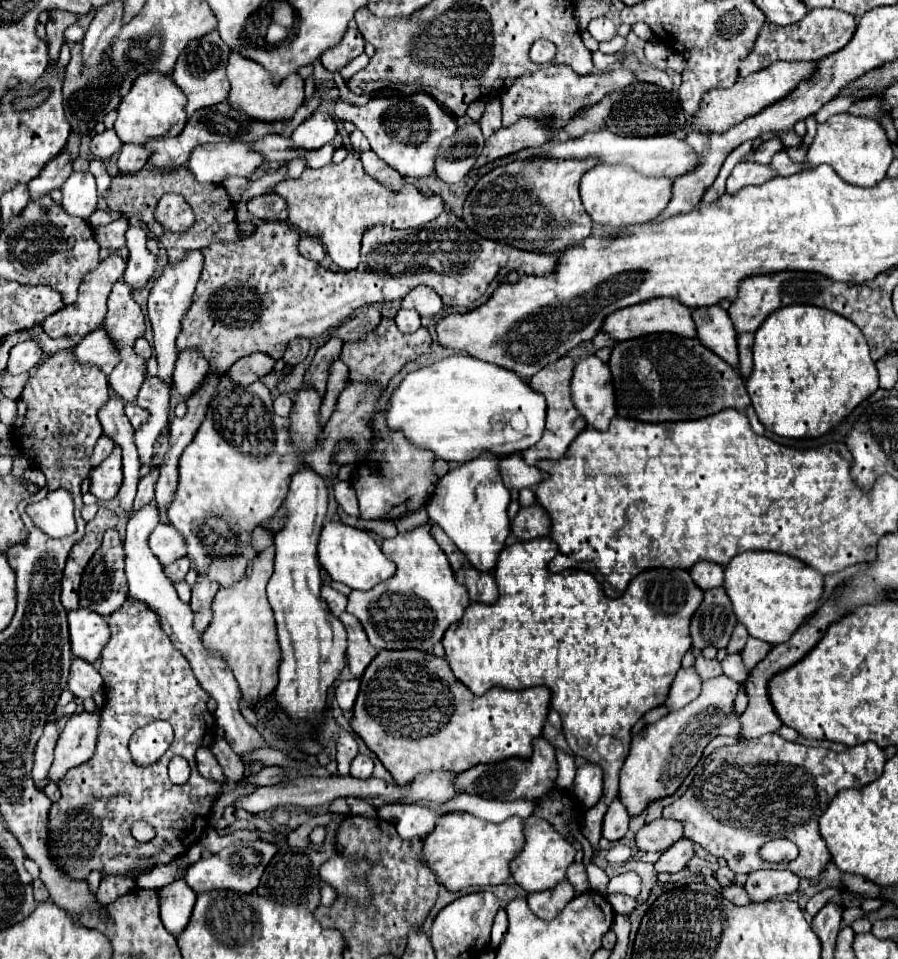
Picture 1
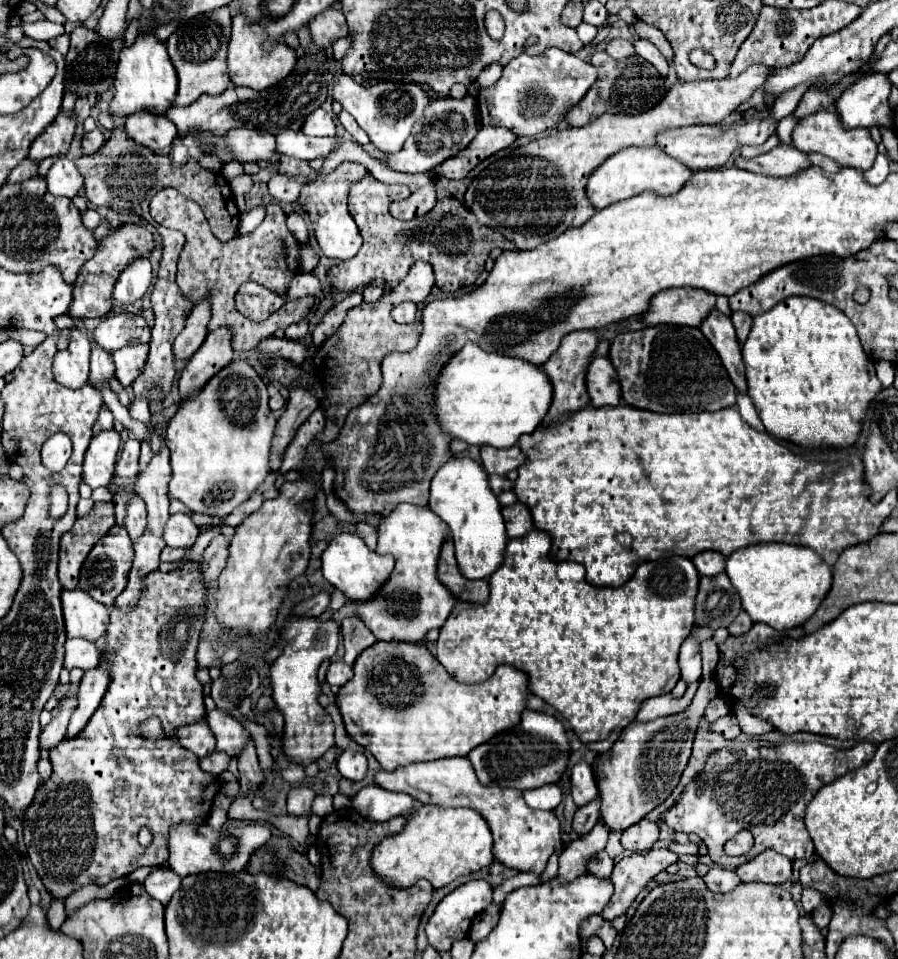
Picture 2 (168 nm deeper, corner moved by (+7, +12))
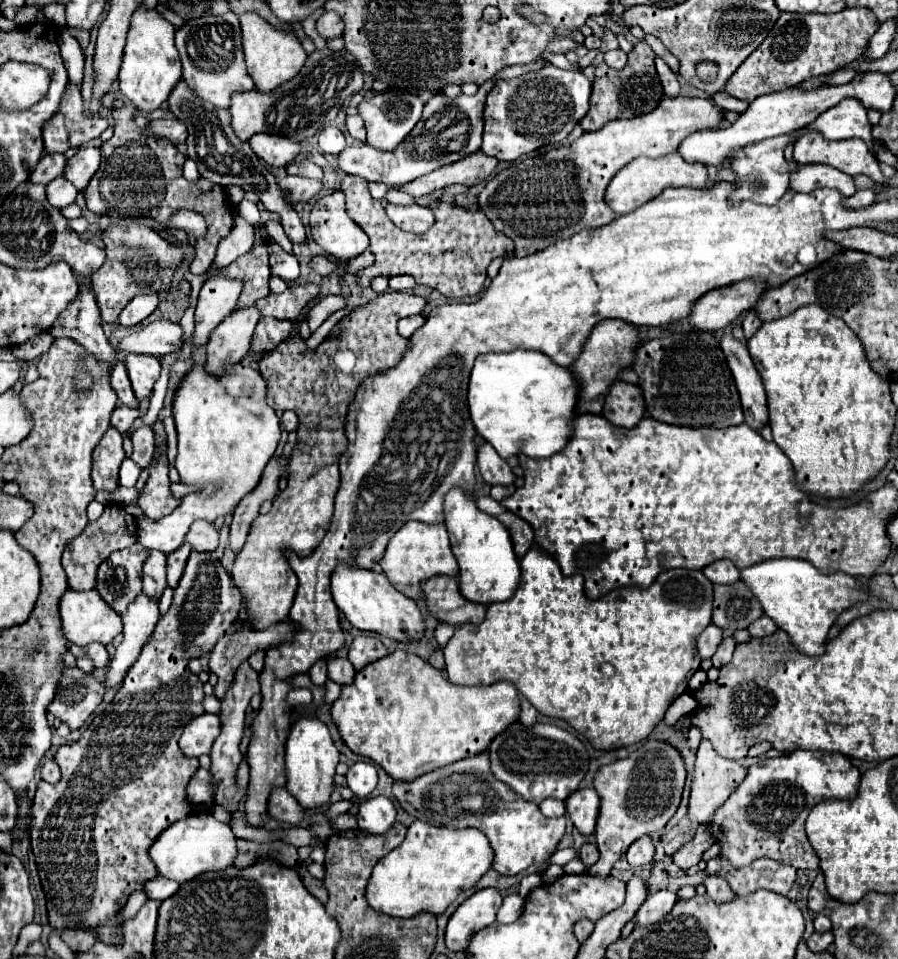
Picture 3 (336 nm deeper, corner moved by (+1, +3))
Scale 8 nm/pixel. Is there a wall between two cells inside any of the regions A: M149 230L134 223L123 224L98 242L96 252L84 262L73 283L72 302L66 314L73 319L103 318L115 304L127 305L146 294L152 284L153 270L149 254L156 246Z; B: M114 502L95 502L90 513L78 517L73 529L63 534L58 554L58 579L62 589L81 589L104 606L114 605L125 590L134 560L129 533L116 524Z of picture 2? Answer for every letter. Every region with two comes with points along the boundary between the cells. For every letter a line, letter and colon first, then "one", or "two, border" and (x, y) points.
A: two, border (147, 256), (145, 254), (136, 256), (118, 274), (112, 291), (115, 303)
B: two, border (115, 524), (88, 551), (79, 570), (77, 587)

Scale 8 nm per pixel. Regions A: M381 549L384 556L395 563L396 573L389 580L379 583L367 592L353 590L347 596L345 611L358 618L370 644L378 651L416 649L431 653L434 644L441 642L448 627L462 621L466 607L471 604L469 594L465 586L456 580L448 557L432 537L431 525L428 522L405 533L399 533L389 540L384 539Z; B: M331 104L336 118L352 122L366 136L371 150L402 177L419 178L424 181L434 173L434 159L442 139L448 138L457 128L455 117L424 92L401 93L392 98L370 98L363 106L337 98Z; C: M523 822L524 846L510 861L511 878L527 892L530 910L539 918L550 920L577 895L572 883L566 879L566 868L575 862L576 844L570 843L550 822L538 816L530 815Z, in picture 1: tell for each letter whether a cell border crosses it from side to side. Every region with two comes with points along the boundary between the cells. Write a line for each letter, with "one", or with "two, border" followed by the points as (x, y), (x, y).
A: one
B: one
C: two, border (566, 879), (548, 889), (533, 891), (527, 894)

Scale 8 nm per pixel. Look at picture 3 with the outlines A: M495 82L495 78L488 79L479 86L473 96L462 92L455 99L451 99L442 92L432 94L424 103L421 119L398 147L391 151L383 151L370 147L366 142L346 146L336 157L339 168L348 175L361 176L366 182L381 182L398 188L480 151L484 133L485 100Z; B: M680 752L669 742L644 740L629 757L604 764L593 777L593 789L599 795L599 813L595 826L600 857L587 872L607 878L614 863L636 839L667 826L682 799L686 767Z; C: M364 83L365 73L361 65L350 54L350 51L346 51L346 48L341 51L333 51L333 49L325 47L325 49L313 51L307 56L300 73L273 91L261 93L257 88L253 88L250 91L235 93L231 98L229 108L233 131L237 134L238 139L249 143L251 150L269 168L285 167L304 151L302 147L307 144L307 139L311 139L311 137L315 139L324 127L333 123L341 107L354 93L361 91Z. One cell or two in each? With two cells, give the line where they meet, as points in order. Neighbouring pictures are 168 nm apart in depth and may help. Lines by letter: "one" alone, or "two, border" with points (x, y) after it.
A: one
B: one
C: two, border (248, 142), (257, 132), (264, 132), (294, 138), (303, 144)

